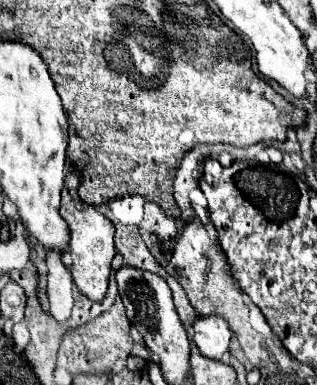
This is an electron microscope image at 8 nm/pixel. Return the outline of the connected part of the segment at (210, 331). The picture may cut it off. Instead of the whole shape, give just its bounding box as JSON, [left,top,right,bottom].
[193,316,231,360]

